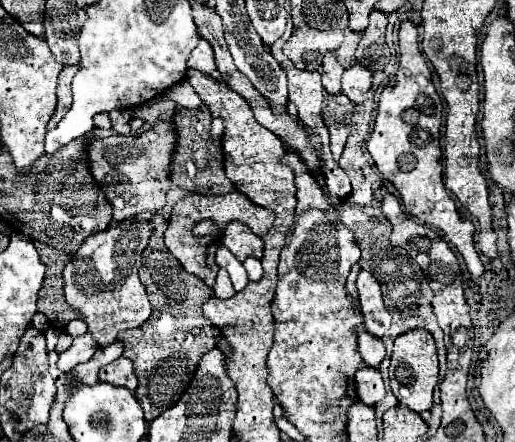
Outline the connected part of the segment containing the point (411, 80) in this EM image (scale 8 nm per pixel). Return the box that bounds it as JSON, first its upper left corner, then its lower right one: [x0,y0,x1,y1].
[367,20,483,278]

